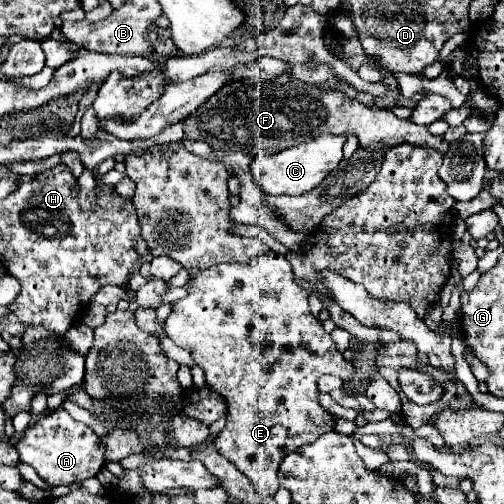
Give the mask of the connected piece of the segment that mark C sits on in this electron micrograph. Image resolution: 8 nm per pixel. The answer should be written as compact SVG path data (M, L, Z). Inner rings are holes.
M324 134L314 138L308 144L286 148L284 152L278 152L272 156L256 156L254 164L250 165L250 172L254 174L256 182L264 188L268 196L280 196L280 194L300 196L316 188L328 176L328 172L338 166L338 162L342 160L344 142L346 142L346 136Z

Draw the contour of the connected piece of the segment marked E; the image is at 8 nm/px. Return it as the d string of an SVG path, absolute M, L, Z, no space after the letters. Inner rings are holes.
M264 252L256 258L252 258L250 264L220 264L216 268L208 268L208 270L202 270L198 276L190 278L190 294L178 302L174 302L174 310L172 314L168 316L166 324L164 324L164 330L166 334L170 336L170 340L182 348L186 348L194 362L204 370L206 374L206 384L216 390L226 402L228 402L228 416L226 416L226 428L214 438L214 448L226 458L230 460L252 484L254 488L258 490L260 496L274 496L280 488L278 484L278 468L284 460L286 454L294 452L296 448L304 446L304 444L310 444L312 440L316 440L320 434L328 432L328 428L334 428L336 424L336 416L330 414L326 408L320 406L318 402L318 386L316 386L316 380L322 376L322 374L334 374L334 376L340 376L340 378L352 378L356 380L356 368L354 364L350 364L348 360L344 360L344 356L338 352L332 336L322 328L322 322L310 312L310 306L308 306L308 292L302 290L296 282L294 282L294 274L292 274L292 268L288 264L288 260L282 256L282 254L276 254L276 252Z

